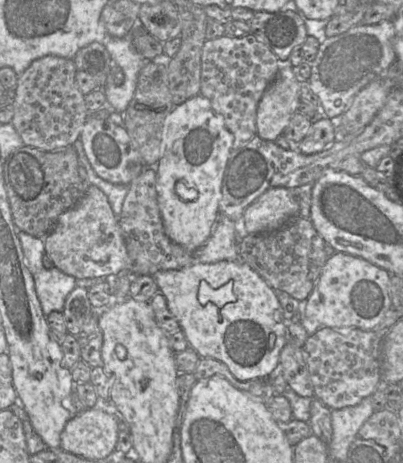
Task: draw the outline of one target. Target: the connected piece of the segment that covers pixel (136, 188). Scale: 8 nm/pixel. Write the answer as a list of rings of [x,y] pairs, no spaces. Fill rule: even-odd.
[[[145,167],[141,174],[128,184],[128,193],[124,199],[118,221],[129,257],[128,272],[123,274],[153,276],[158,271],[182,269],[198,263],[194,261],[193,252],[195,251],[187,251],[181,245],[174,243],[165,232],[157,202],[155,167]]]

